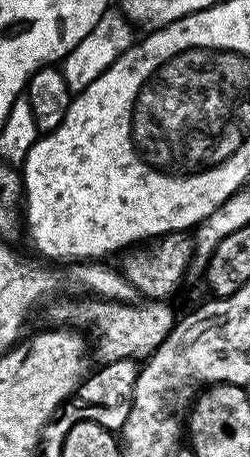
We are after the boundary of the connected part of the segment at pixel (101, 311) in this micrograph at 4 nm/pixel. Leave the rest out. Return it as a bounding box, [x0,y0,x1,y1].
[54,297,176,364]

